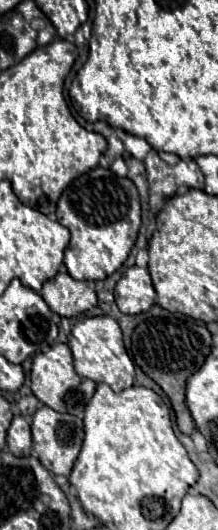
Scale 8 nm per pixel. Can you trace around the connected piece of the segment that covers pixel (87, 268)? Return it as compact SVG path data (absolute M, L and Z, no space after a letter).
M101 166L89 170L87 174L73 180L61 194L57 204L57 222L71 232L71 242L65 250L65 266L69 276L75 280L105 280L113 272L117 272L123 262L127 260L131 248L135 246L137 232L141 226L141 206L139 206L139 192L129 178L115 176L111 170Z

